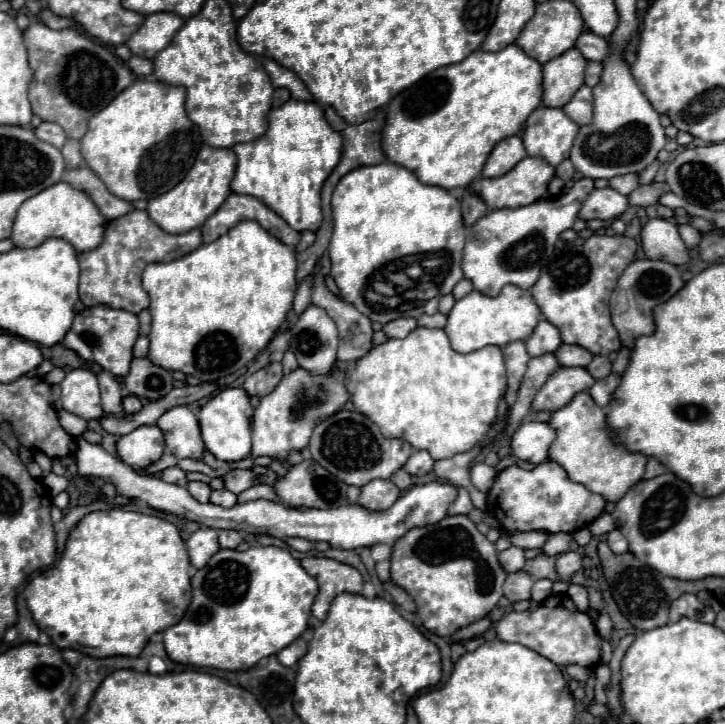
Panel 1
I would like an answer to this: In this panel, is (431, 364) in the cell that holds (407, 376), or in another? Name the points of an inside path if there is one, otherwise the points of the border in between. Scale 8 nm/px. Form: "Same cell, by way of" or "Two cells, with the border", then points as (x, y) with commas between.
Same cell, by way of (406, 378)

